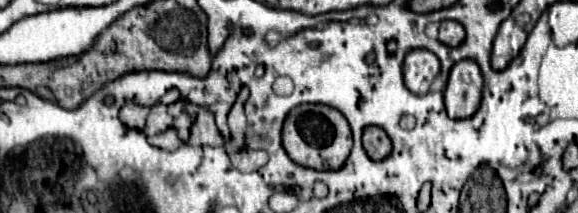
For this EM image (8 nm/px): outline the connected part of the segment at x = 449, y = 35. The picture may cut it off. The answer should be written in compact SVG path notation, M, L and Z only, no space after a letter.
M445 20L439 26L439 42L443 42L445 46L459 46L465 40L465 28L455 22L455 20Z

